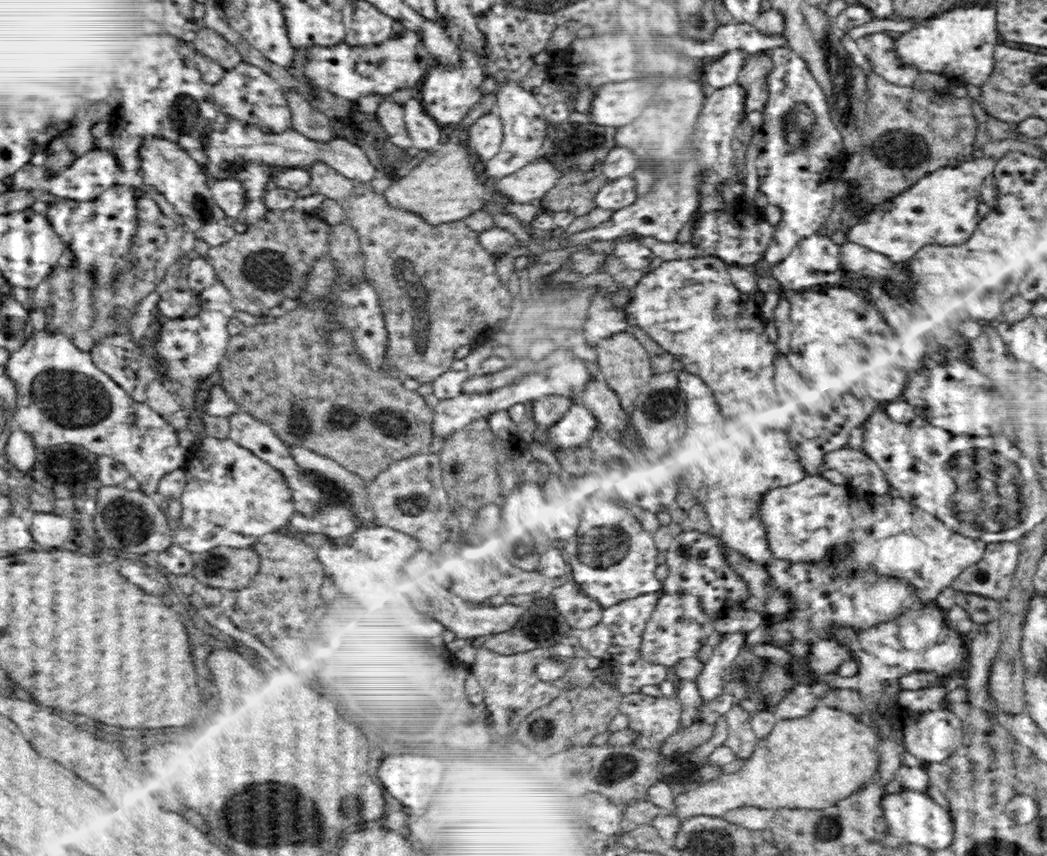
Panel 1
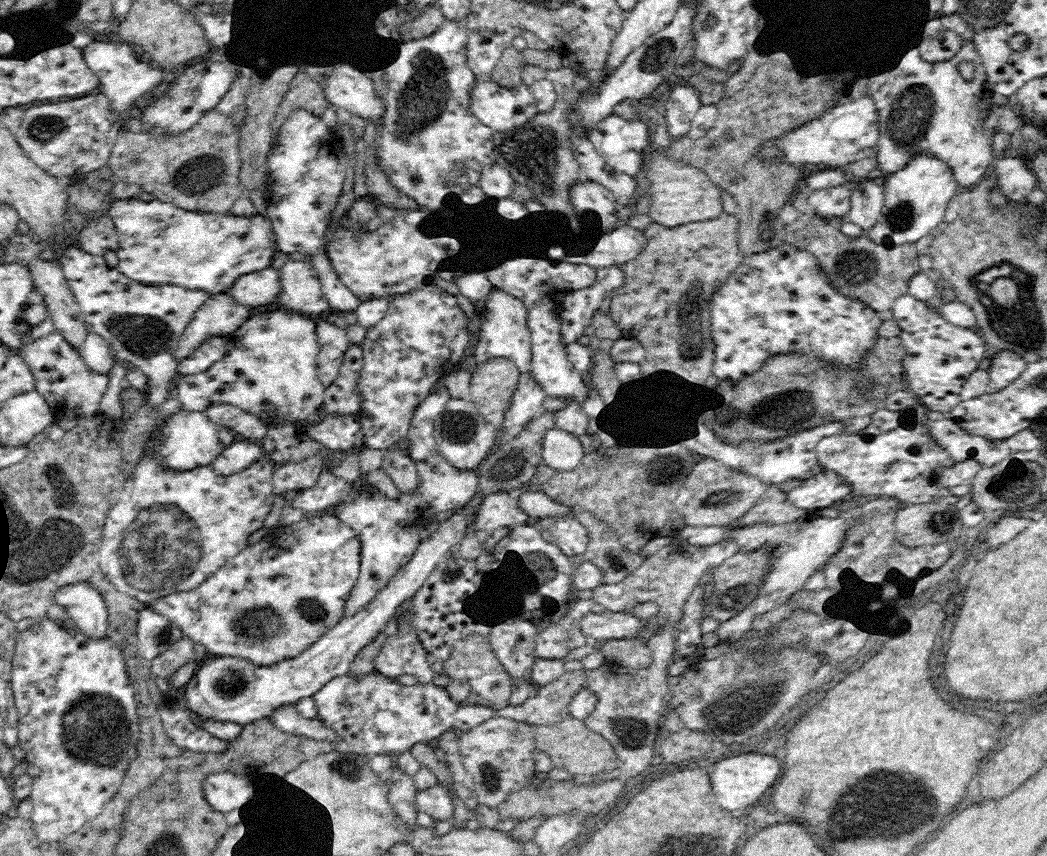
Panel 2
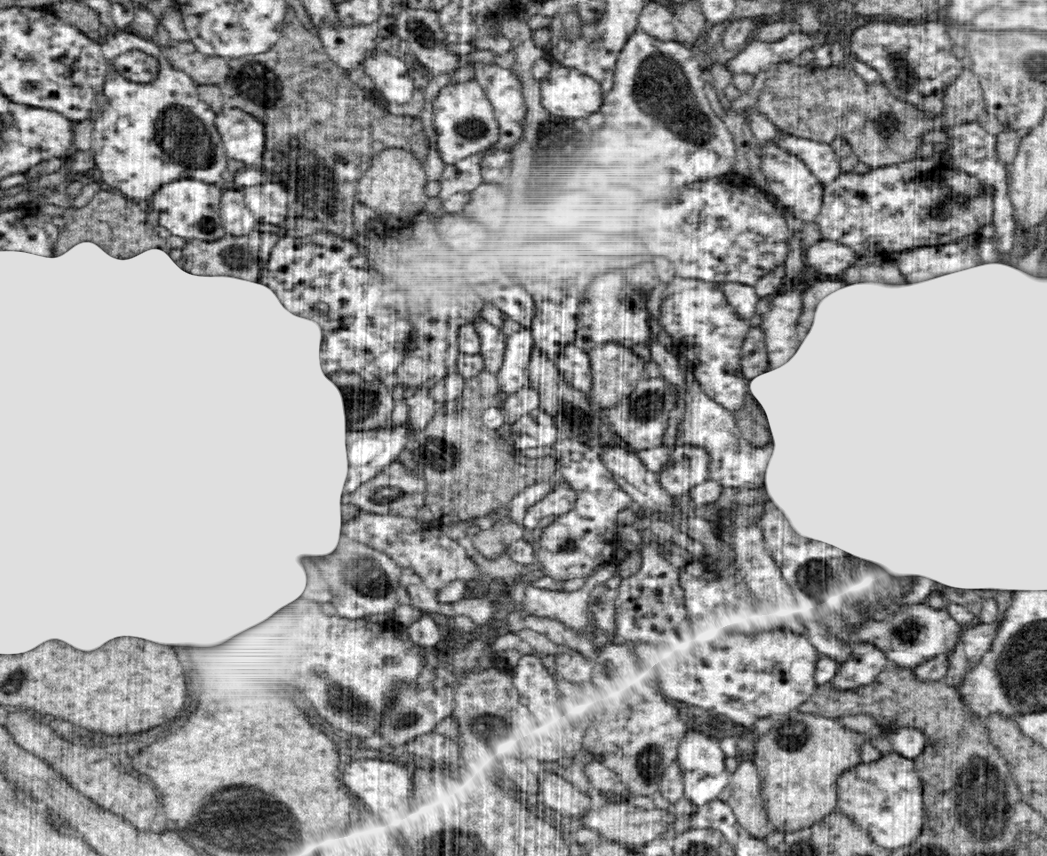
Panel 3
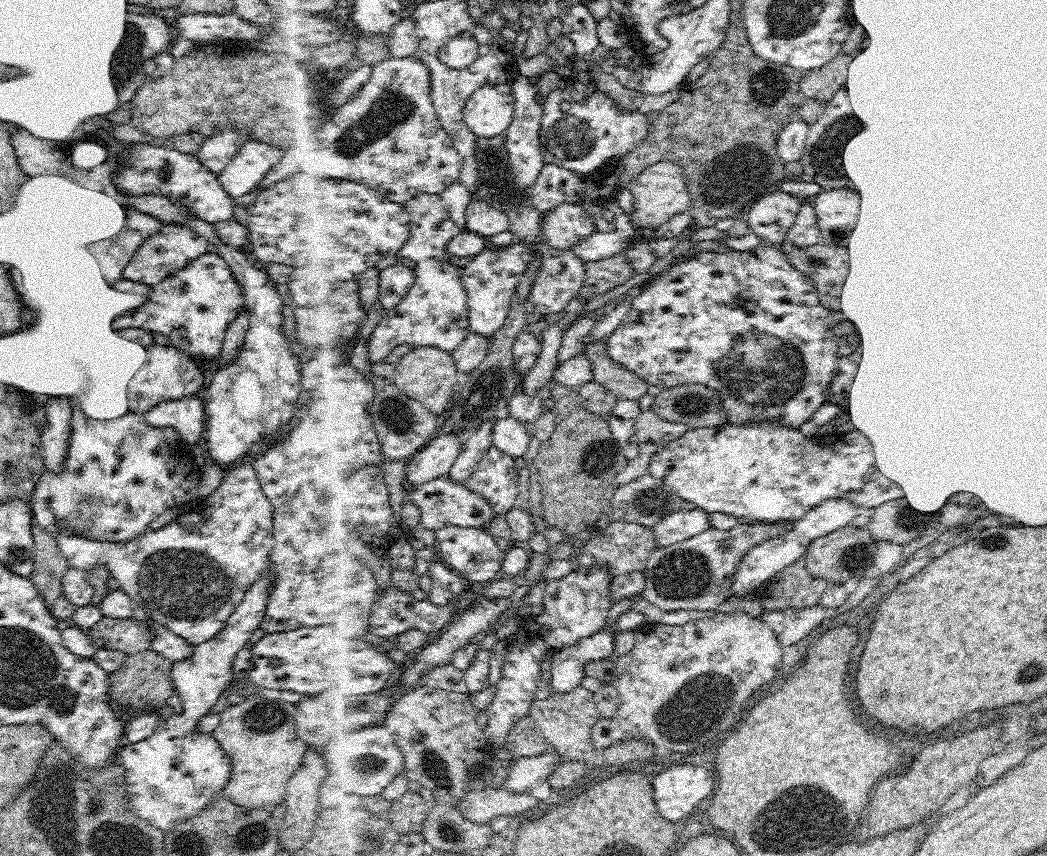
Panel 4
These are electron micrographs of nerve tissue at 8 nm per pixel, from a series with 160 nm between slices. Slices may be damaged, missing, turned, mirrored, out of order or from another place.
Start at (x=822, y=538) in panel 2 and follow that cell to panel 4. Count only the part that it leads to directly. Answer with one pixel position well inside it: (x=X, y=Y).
(x=761, y=563)

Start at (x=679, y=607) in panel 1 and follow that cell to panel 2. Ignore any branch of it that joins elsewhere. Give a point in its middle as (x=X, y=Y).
(x=471, y=661)

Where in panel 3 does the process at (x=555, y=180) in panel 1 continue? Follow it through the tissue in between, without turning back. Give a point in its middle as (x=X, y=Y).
(x=489, y=204)

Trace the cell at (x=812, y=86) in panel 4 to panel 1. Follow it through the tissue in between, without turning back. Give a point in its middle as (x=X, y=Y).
(x=210, y=43)

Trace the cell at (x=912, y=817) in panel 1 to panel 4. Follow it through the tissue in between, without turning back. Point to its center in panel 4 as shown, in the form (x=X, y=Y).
(x=173, y=774)

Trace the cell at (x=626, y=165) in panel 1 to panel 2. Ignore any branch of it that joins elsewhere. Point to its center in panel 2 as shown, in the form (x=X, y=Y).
(x=495, y=181)

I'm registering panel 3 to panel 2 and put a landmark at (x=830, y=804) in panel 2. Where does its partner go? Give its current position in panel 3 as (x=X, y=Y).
(x=303, y=815)

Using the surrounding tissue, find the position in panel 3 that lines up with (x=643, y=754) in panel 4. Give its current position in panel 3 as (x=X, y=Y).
(x=409, y=750)

